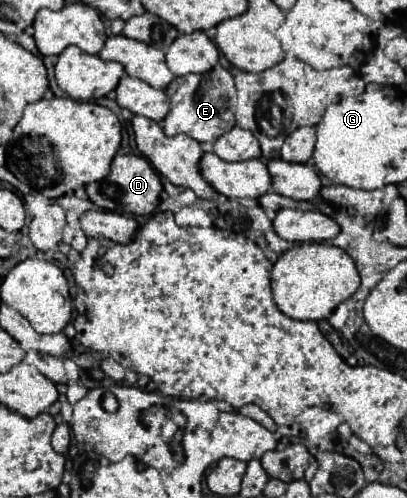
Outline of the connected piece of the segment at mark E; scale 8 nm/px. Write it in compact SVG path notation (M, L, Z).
M215 65L203 73L179 75L169 85L165 85L163 91L169 99L169 111L163 119L163 131L169 137L177 133L185 133L199 143L203 141L213 143L219 135L223 135L225 131L237 125L235 111L233 111L235 109L233 99L237 97L235 81L233 81L231 71L221 65Z

